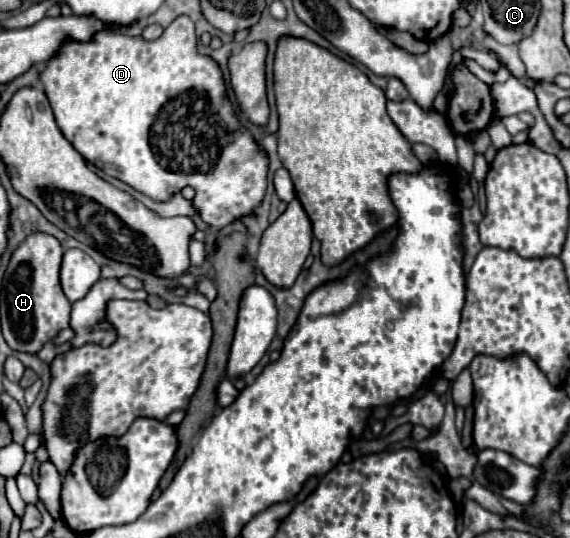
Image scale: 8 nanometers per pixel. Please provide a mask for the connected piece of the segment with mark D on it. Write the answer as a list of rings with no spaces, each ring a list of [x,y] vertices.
[[[178,17],[174,19],[164,33],[154,39],[154,41],[144,41],[142,37],[130,37],[130,35],[122,35],[122,33],[112,33],[112,31],[100,31],[94,35],[94,39],[90,43],[66,43],[56,57],[52,57],[44,71],[40,73],[40,81],[44,87],[44,93],[54,109],[54,117],[58,123],[58,129],[62,131],[62,135],[72,143],[72,147],[92,165],[96,165],[98,169],[102,169],[106,175],[116,177],[124,183],[128,183],[130,187],[142,191],[144,195],[156,199],[156,201],[166,201],[170,199],[174,193],[178,193],[180,189],[184,189],[186,185],[190,185],[196,191],[196,203],[194,209],[200,213],[202,221],[212,223],[212,225],[228,225],[230,221],[236,221],[248,213],[254,213],[254,209],[262,203],[264,193],[266,193],[266,179],[268,179],[268,155],[262,149],[262,145],[252,137],[252,133],[240,123],[238,115],[234,113],[234,107],[230,107],[230,101],[226,97],[226,83],[224,83],[224,75],[220,65],[208,57],[208,55],[200,55],[194,43],[194,23],[190,17]]]

